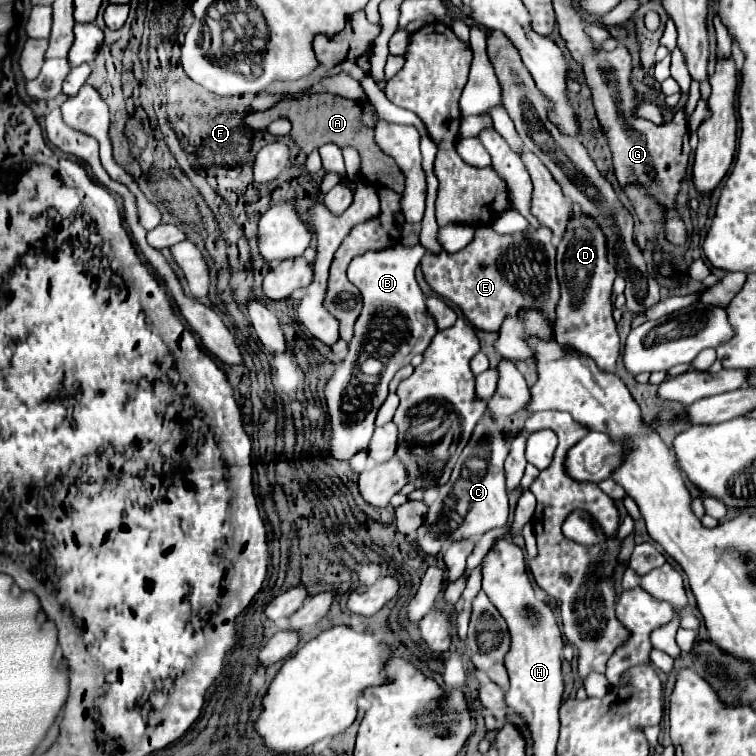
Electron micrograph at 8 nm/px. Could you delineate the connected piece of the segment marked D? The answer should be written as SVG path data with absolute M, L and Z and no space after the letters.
M575 214L573 218L575 220L567 224L567 232L563 234L557 246L557 276L561 284L561 300L557 304L557 328L555 328L557 342L575 348L581 354L591 356L599 364L599 368L613 372L621 348L619 334L613 320L613 302L611 302L613 280L617 278L617 272L615 268L611 268L611 262L607 260L607 238L599 228L599 224L595 224L595 218L581 216L581 214Z

